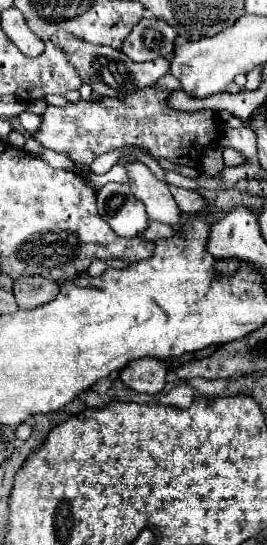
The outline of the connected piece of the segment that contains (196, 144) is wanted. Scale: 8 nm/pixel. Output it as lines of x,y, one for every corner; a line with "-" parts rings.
153,84
147,88
137,88
131,94
127,94
125,98
97,98
91,102
80,99
75,104
67,104
67,106
47,106
47,110
41,114
41,126
39,130
33,134
33,138
49,150
55,152
63,152
67,154
75,164
83,164
83,166
91,166
91,162
99,156
105,154
109,150
121,148
121,146
141,146
145,150
151,152
153,158
165,158
173,164
179,166
197,166
205,148
213,144
215,138
221,136
221,128
219,128
219,116
215,110
197,110
197,112
183,112
183,110
175,110
167,104
171,96
171,90
163,90
161,86

